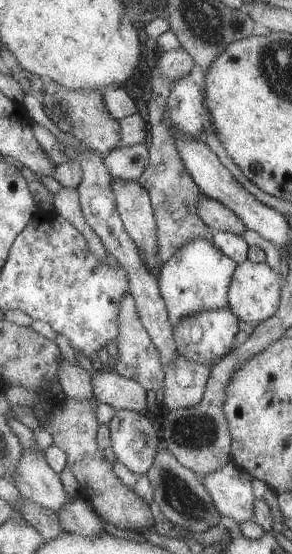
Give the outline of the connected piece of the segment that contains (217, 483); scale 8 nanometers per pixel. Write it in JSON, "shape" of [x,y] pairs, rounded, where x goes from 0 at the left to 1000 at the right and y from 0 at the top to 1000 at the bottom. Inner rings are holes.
{"shape":[[[791,830],[750,848],[729,848],[702,859],[678,859],[702,877],[743,924],[771,935],[795,935],[812,944],[866,940],[866,861],[812,845]]]}

